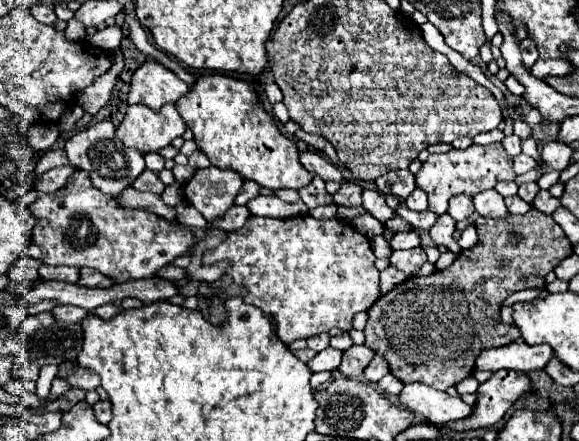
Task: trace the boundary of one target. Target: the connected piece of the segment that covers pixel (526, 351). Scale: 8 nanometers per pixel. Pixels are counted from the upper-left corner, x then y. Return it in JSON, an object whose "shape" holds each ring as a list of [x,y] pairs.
{"shape":[[[512,342],[502,348],[484,350],[480,358],[476,358],[476,370],[498,372],[502,368],[514,372],[530,372],[542,370],[554,358],[554,350],[548,344],[528,346],[526,342]]]}

